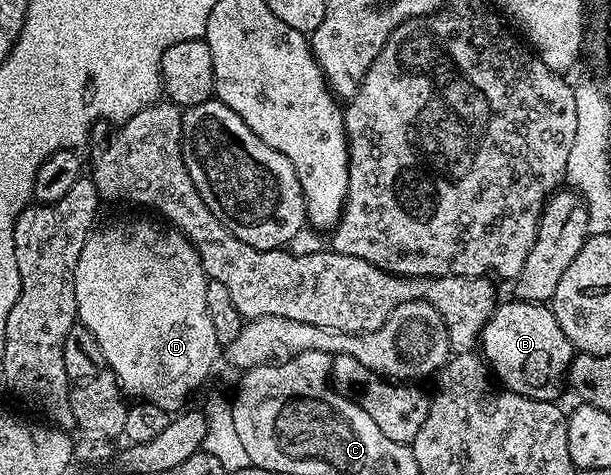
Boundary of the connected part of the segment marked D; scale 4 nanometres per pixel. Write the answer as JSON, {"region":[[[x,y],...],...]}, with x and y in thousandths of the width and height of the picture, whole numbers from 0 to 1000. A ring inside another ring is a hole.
{"region":[[[198,463],[193,472],[178,472],[173,480],[160,478],[147,488],[146,499],[136,509],[136,526],[129,535],[129,552],[123,560],[123,636],[126,638],[128,676],[136,686],[142,686],[142,695],[155,707],[155,720],[162,720],[162,737],[169,745],[177,781],[180,775],[187,796],[191,798],[190,815],[219,844],[252,851],[265,859],[268,867],[290,872],[308,853],[303,848],[321,829],[322,815],[347,787],[349,764],[354,762],[355,749],[358,758],[365,733],[355,720],[352,686],[345,686],[345,669],[339,661],[342,589],[329,558],[326,535],[316,524],[313,507],[298,497],[288,480],[257,472],[249,472],[244,463]]]}

